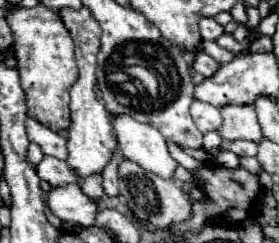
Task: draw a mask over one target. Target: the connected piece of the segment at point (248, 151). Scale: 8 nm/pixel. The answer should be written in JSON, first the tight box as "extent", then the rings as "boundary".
{"extent":[227,139,257,157],"boundary":[[[237,139],[237,141],[231,141],[227,145],[233,153],[237,153],[239,157],[255,157],[257,155],[257,145],[253,141],[243,141],[243,139]]]}

